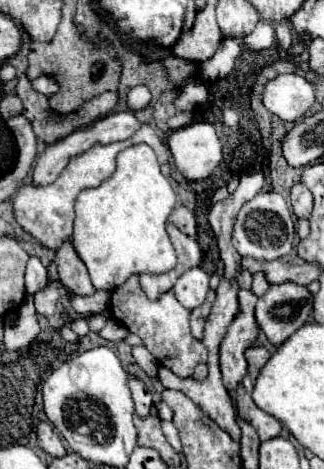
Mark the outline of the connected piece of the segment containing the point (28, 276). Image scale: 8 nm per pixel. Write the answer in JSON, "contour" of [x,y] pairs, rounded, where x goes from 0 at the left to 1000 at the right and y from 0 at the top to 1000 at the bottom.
{"contour":[[[96,548],[83,561],[83,582],[77,582],[77,612],[90,629],[108,629],[145,608],[145,574],[127,565],[114,548]]]}

